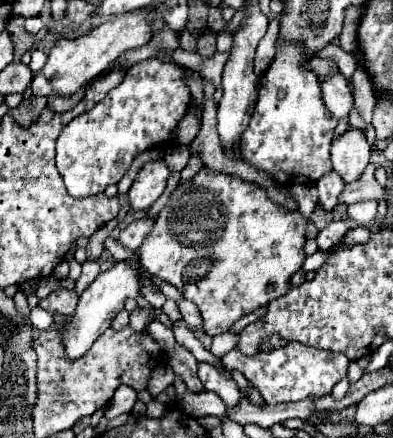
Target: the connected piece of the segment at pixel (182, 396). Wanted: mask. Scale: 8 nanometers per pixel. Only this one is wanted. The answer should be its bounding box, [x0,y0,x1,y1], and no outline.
[176,378,224,418]

